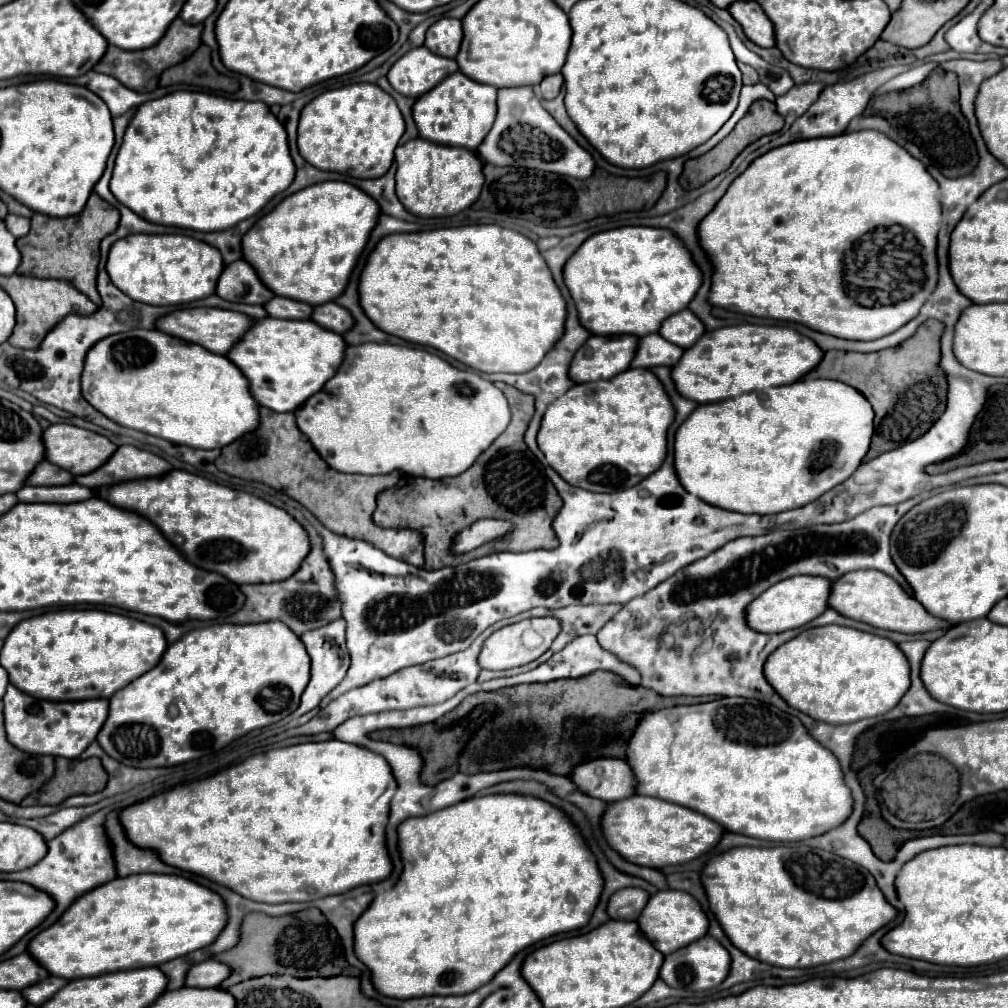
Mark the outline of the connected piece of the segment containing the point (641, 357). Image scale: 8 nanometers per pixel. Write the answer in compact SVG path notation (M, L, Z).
M659 333L653 335L645 335L639 339L639 347L637 347L637 355L631 361L631 367L657 367L657 365L667 365L673 367L677 363L677 359L681 359L683 349L669 343L667 339L661 339Z

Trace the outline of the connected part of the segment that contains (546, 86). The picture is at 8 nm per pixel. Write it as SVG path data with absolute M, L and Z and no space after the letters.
M555 73L555 75L549 75L541 81L541 93L545 99L555 99L561 91L561 85L563 85L563 75L561 73Z

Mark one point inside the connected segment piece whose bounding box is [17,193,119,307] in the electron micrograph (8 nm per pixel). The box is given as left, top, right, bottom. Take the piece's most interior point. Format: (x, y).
(68, 249)

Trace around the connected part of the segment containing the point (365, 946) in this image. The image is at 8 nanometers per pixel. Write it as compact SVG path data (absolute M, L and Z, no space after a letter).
M499 793L499 795L483 795L483 797L471 797L461 803L455 803L453 807L429 813L425 817L413 817L399 825L399 851L403 859L403 873L395 887L391 887L387 893L379 893L369 909L357 919L355 923L355 953L357 957L371 969L373 985L379 993L387 997L397 999L411 999L417 995L465 995L481 987L481 983L489 983L513 955L517 955L521 949L557 935L567 933L579 927L585 927L599 903L599 897L603 893L603 875L599 871L597 859L589 845L585 843L583 835L579 833L579 827L569 819L565 811L559 807L533 797L533 795L517 795L517 793Z

